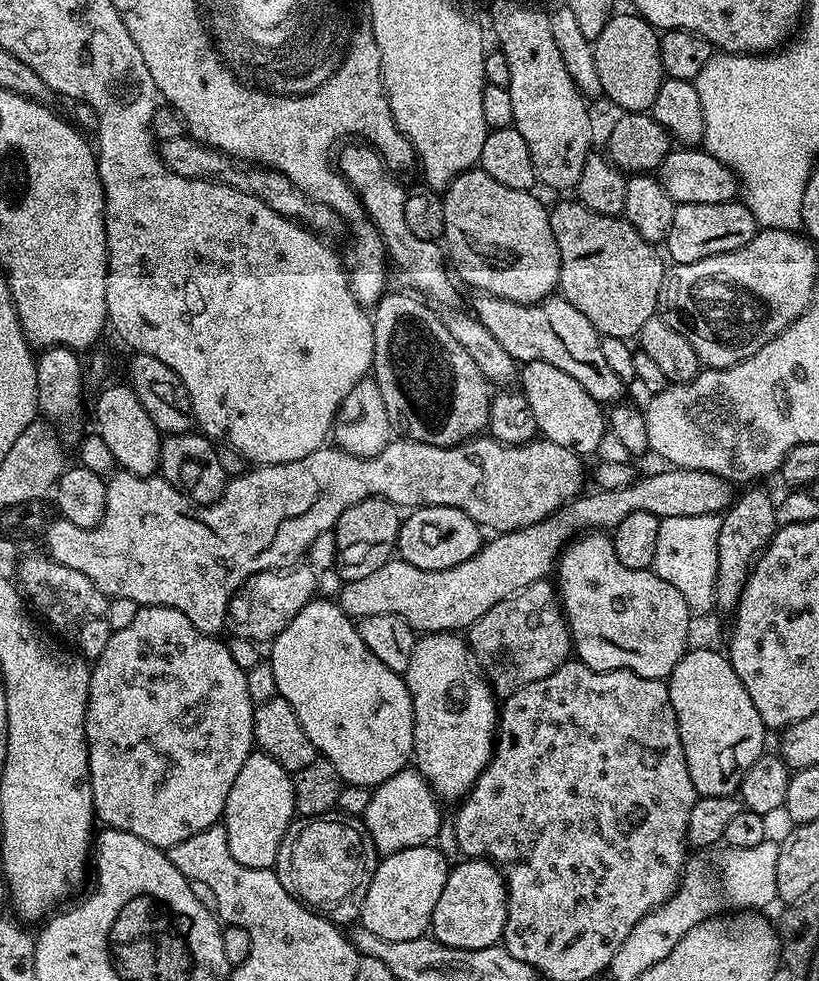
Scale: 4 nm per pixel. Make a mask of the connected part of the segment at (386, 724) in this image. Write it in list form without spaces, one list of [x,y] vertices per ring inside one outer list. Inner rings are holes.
[[[313,598],[276,639],[271,641],[270,663],[279,696],[286,698],[306,730],[306,738],[314,742],[317,753],[338,770],[345,785],[357,784],[373,789],[394,774],[409,767],[413,759],[414,714],[408,683],[401,673],[378,662],[370,654],[370,646],[362,642],[359,627],[352,617],[340,609],[335,599]]]

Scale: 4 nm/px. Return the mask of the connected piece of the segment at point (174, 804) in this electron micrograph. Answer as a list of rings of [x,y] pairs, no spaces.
[[[166,606],[137,607],[129,624],[124,624],[113,631],[110,642],[106,642],[106,650],[95,657],[91,665],[90,686],[88,687],[88,705],[84,719],[84,733],[88,743],[88,765],[90,766],[90,786],[94,798],[96,819],[101,825],[117,828],[126,834],[134,834],[134,838],[142,838],[150,846],[167,850],[178,846],[178,842],[186,842],[186,838],[194,838],[194,834],[202,834],[210,826],[221,823],[226,797],[230,794],[230,786],[234,786],[234,778],[238,778],[238,770],[242,770],[242,762],[254,750],[252,731],[254,730],[254,714],[256,709],[250,698],[250,690],[246,690],[246,671],[240,668],[232,652],[215,635],[199,632],[182,614],[182,610],[174,610]]]

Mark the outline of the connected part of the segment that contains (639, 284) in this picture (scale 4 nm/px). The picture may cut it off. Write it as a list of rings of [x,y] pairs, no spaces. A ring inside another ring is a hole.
[[[575,198],[551,205],[548,217],[560,255],[559,295],[574,310],[582,310],[601,336],[639,337],[642,326],[657,315],[666,260],[623,216],[607,216],[590,210]]]

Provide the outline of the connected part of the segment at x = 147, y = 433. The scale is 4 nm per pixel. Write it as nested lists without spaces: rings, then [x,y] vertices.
[[[109,383],[99,389],[100,397],[96,400],[95,435],[106,442],[110,454],[114,454],[117,465],[123,471],[135,476],[153,475],[160,467],[160,442],[162,433],[150,422],[150,414],[138,402],[138,394],[127,383]]]

